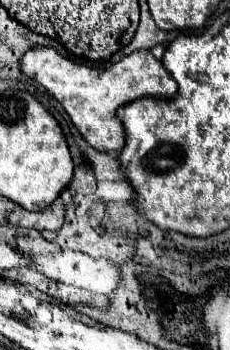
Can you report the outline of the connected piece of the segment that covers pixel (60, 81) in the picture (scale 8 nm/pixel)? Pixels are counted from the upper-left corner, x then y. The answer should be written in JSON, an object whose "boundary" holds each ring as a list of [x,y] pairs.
{"boundary":[[[31,48],[21,60],[21,70],[23,74],[43,84],[53,94],[53,98],[63,104],[83,138],[99,152],[119,154],[125,146],[125,130],[117,118],[117,108],[139,98],[169,100],[177,94],[177,82],[151,54],[151,50],[135,50],[115,64],[105,68],[91,68],[67,60],[53,48]]]}

